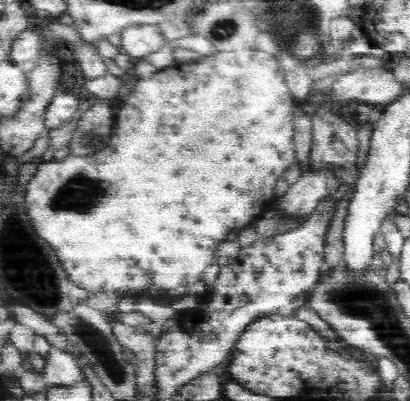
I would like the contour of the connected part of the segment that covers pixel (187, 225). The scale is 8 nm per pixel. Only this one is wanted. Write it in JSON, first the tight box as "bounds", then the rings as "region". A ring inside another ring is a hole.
{"bounds":[27,48,297,293],"region":[[[256,48],[238,51],[224,50],[214,55],[201,56],[194,63],[182,63],[182,67],[167,67],[154,73],[148,79],[139,79],[128,95],[126,103],[116,112],[114,123],[114,149],[100,150],[98,153],[74,157],[66,156],[61,162],[52,159],[42,163],[37,173],[27,183],[27,210],[35,230],[44,237],[54,249],[68,275],[86,289],[112,289],[112,291],[142,291],[142,289],[165,289],[177,293],[183,289],[199,289],[204,272],[215,263],[215,249],[228,237],[232,229],[243,229],[254,219],[260,219],[270,201],[276,196],[276,181],[297,161],[294,151],[294,125],[292,125],[292,95],[286,86],[286,72],[276,54]]]}

